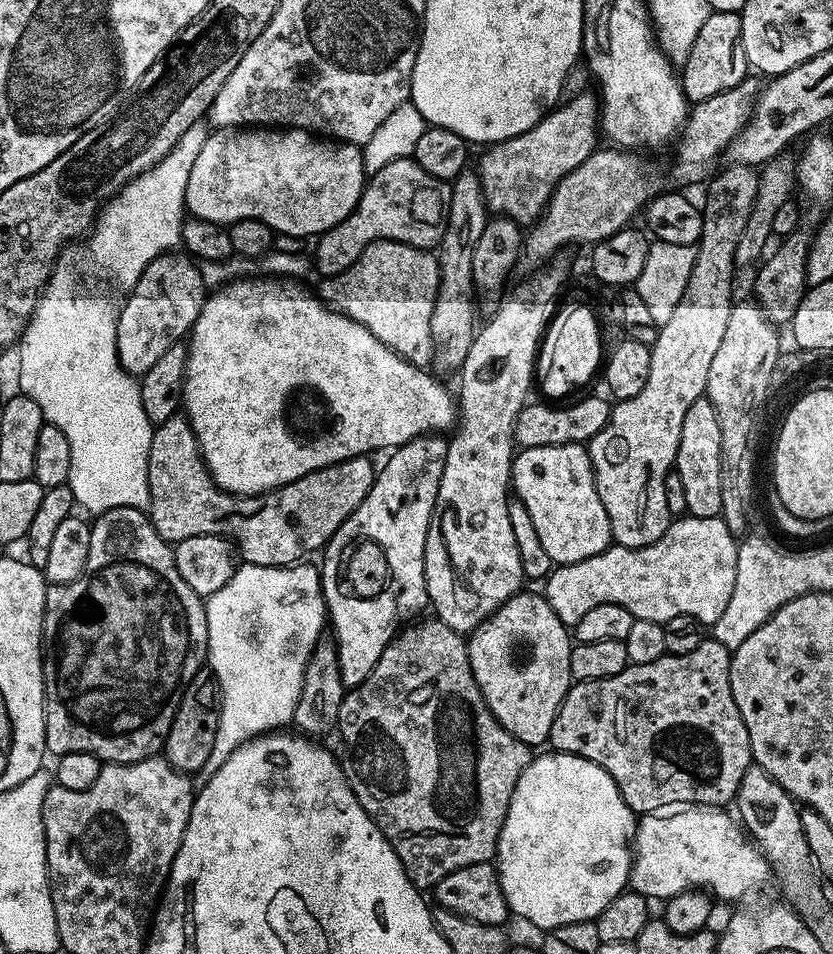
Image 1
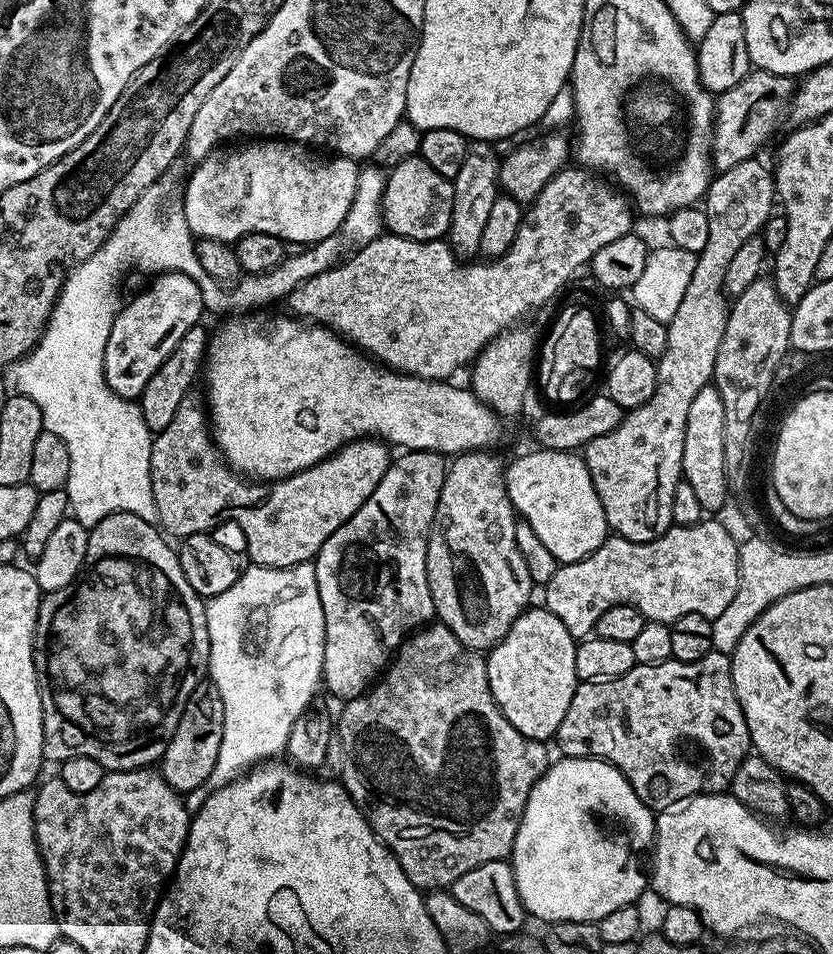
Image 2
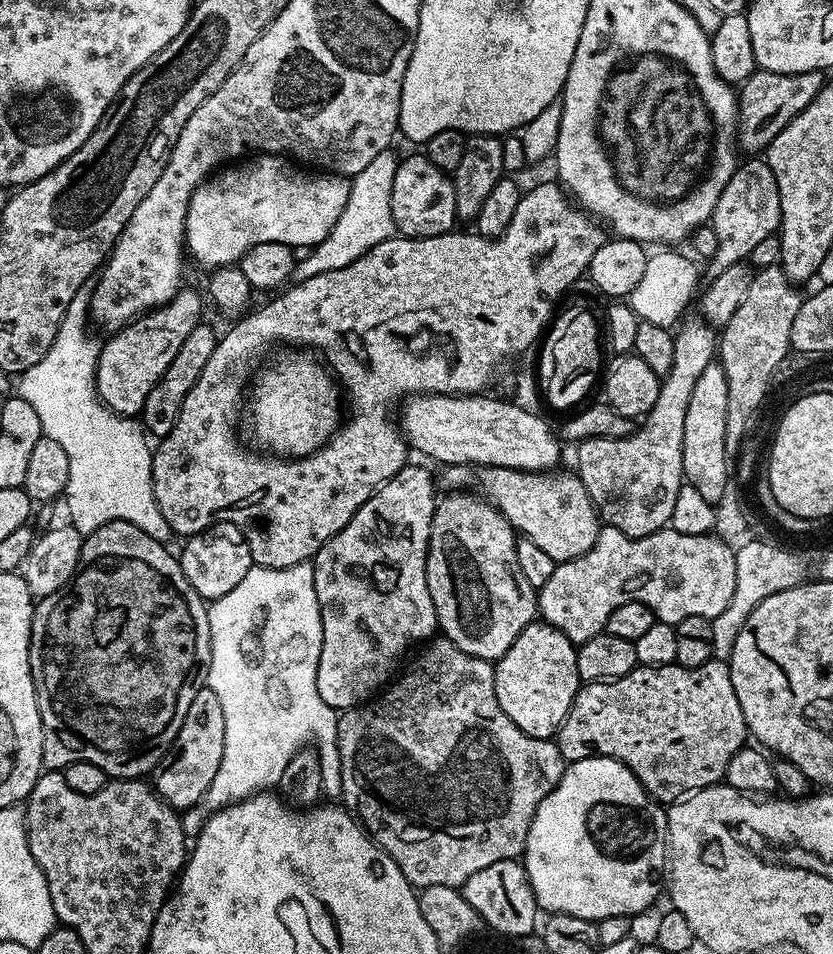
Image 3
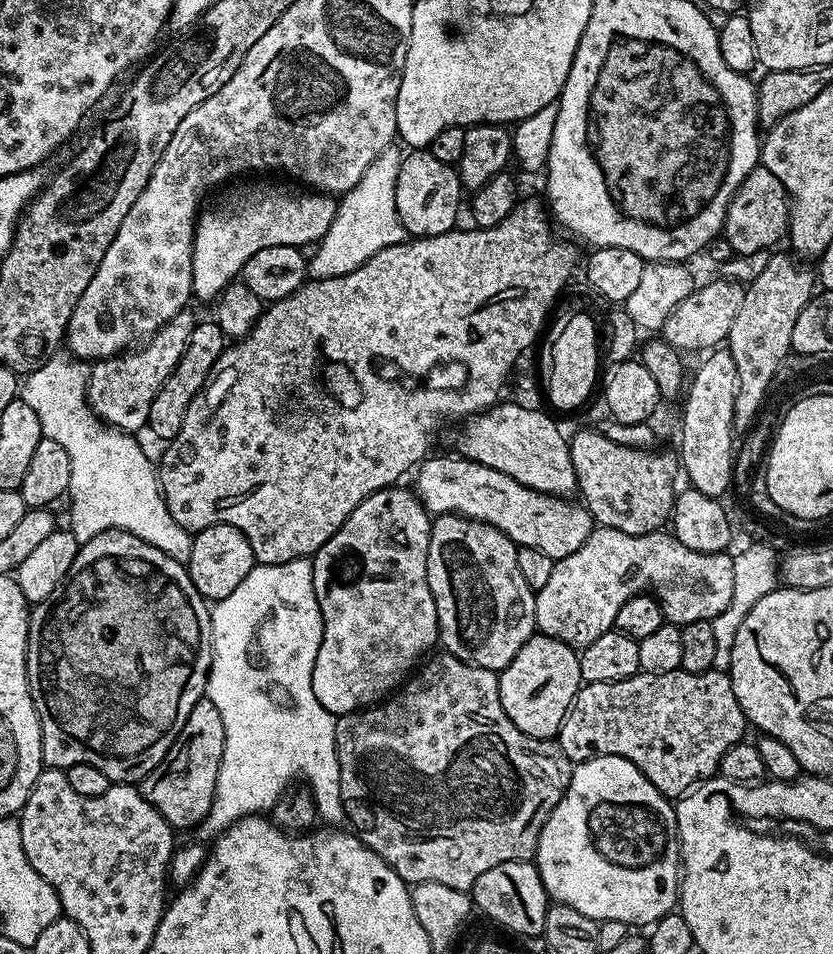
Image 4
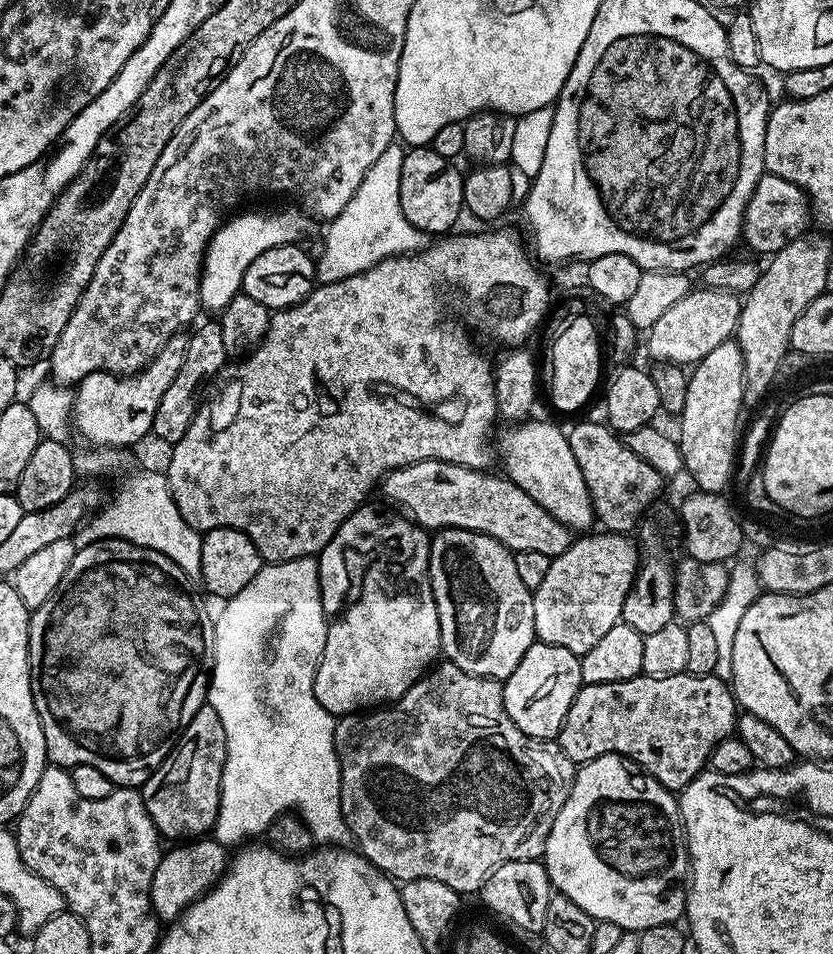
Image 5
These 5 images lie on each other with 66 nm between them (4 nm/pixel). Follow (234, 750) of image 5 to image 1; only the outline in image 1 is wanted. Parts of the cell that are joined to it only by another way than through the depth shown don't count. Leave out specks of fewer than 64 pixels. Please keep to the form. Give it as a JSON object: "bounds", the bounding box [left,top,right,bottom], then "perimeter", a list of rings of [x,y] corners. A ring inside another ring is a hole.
{"bounds":[204,562,326,770],"perimeter":[[[297,562],[287,565],[283,568],[275,568],[274,566],[258,566],[257,564],[241,563],[239,567],[233,571],[230,582],[226,582],[226,586],[222,586],[222,590],[218,590],[210,597],[207,597],[204,609],[206,610],[206,618],[208,619],[208,658],[207,663],[210,665],[212,673],[216,675],[216,681],[220,683],[220,717],[218,718],[218,734],[214,738],[214,750],[210,750],[210,758],[207,767],[215,770],[222,766],[222,762],[226,762],[226,758],[230,758],[230,754],[238,745],[244,743],[245,740],[251,740],[254,736],[263,736],[269,730],[280,730],[285,727],[284,723],[291,721],[296,715],[296,707],[298,706],[298,698],[302,694],[302,682],[306,674],[306,666],[308,659],[311,658],[312,652],[316,649],[317,644],[322,639],[322,633],[326,628],[326,609],[324,606],[324,591],[320,585],[320,570],[314,563]]]}

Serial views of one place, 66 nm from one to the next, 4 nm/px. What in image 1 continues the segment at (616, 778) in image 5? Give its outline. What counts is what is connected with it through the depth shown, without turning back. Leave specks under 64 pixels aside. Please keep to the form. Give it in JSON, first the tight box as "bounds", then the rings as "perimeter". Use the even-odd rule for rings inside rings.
{"bounds":[494,750,637,930],"perimeter":[[[548,750],[545,756],[537,755],[520,775],[518,786],[514,788],[507,816],[504,819],[504,826],[500,831],[500,838],[496,843],[494,863],[502,882],[502,892],[506,894],[509,913],[513,917],[521,916],[526,923],[533,924],[534,927],[540,928],[539,930],[566,926],[583,920],[595,921],[596,916],[602,914],[602,910],[606,910],[606,906],[610,906],[610,902],[614,902],[614,898],[618,898],[629,887],[632,879],[637,823],[637,813],[633,812],[632,807],[622,798],[614,778],[610,778],[610,774],[602,770],[602,766],[569,752]]]}

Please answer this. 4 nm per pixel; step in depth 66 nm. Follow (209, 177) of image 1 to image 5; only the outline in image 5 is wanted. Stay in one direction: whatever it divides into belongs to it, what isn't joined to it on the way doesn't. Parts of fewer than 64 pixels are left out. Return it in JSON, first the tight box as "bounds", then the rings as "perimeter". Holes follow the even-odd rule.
{"bounds":[200,206,313,314],"perimeter":[[[296,206],[280,208],[277,212],[243,212],[236,214],[241,216],[233,215],[225,219],[208,242],[204,265],[200,271],[200,307],[205,313],[208,311],[219,314],[226,306],[230,306],[232,300],[241,295],[246,270],[250,262],[258,258],[258,254],[274,246],[300,244],[313,224],[308,213]]]}

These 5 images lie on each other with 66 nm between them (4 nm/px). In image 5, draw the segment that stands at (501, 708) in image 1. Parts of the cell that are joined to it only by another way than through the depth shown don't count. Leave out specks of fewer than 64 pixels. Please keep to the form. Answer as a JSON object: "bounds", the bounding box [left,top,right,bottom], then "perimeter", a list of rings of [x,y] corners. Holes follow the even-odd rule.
{"bounds":[503,642,583,741],"perimeter":[[[537,642],[530,646],[530,650],[526,650],[526,654],[522,654],[522,662],[514,666],[514,674],[503,681],[504,709],[522,734],[555,741],[583,684],[580,657],[562,646]]]}

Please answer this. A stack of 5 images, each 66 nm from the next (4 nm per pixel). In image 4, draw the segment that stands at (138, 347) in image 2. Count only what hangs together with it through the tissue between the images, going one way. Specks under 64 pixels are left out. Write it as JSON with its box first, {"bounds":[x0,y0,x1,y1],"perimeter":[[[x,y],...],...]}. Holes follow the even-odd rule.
{"bounds":[88,310,198,434],"perimeter":[[[185,310],[167,320],[139,350],[107,356],[105,360],[97,360],[91,365],[88,373],[88,405],[99,420],[111,428],[133,434],[139,433],[139,428],[147,425],[154,394],[162,390],[162,382],[166,382],[174,366],[178,366],[178,358],[182,358],[182,350],[186,350],[186,342],[190,342],[190,334],[198,322],[197,317],[192,317],[190,313]]]}

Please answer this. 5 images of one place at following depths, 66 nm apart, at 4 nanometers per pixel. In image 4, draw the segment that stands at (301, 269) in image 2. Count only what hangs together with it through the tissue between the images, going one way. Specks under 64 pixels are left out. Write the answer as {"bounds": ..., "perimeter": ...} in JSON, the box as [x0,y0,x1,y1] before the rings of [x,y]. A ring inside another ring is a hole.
{"bounds":[308,146,406,279],"perimeter":[[[393,146],[378,154],[378,158],[374,158],[374,162],[366,166],[366,174],[362,174],[356,185],[339,197],[336,213],[330,222],[330,230],[326,230],[326,234],[315,245],[316,253],[308,260],[308,276],[311,279],[338,278],[342,274],[350,274],[350,270],[358,270],[358,266],[362,266],[362,262],[378,254],[378,250],[386,250],[386,246],[404,243],[406,233],[396,209],[396,175],[402,159],[402,152],[399,152],[398,148]]]}

